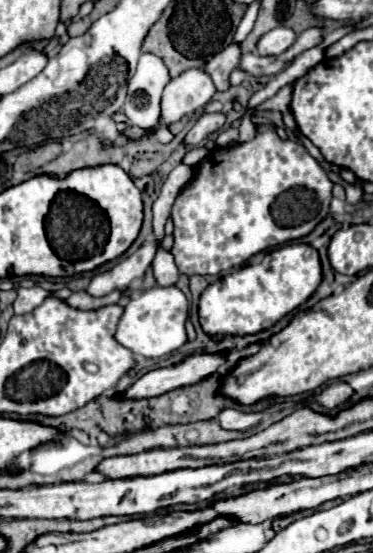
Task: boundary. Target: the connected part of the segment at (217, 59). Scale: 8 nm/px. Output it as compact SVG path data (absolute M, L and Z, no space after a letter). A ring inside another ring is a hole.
M231 44L231 46L223 48L221 52L217 52L209 62L203 64L203 70L211 76L211 80L213 80L213 84L215 84L217 90L223 92L223 90L229 88L227 78L237 68L239 56L241 56L239 46L237 44Z

